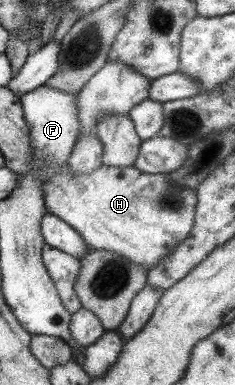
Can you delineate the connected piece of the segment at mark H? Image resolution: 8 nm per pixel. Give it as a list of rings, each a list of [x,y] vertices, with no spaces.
[[[65,164],[63,167],[59,167],[57,175],[51,175],[49,179],[42,183],[42,194],[46,211],[71,226],[81,236],[81,239],[86,242],[86,245],[90,250],[105,250],[122,255],[130,262],[144,267],[146,273],[150,270],[150,267],[156,266],[165,255],[167,255],[173,248],[177,247],[178,243],[189,233],[189,230],[193,225],[193,216],[196,206],[196,193],[192,189],[172,185],[172,183],[167,180],[167,175],[165,174],[145,174],[135,170],[132,166],[103,167],[103,165],[101,165],[98,169],[95,169],[95,171],[89,171],[89,173],[85,173],[85,175],[71,175],[69,173],[69,165]]]

